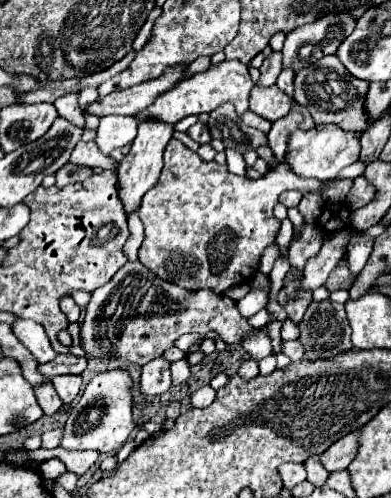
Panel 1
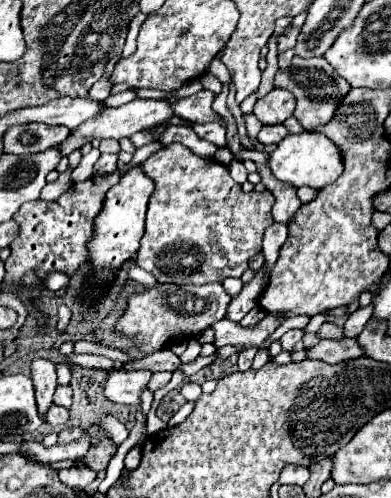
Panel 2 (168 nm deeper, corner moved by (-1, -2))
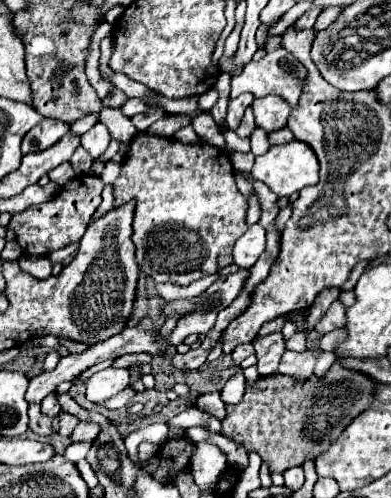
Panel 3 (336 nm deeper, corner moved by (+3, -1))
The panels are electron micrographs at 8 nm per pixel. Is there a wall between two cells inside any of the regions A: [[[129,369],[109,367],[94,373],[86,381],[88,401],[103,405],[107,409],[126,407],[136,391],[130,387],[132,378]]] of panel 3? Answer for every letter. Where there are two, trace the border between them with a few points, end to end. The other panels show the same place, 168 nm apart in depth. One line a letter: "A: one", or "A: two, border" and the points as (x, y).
A: two, border (128, 386), (110, 399), (105, 400), (102, 404)

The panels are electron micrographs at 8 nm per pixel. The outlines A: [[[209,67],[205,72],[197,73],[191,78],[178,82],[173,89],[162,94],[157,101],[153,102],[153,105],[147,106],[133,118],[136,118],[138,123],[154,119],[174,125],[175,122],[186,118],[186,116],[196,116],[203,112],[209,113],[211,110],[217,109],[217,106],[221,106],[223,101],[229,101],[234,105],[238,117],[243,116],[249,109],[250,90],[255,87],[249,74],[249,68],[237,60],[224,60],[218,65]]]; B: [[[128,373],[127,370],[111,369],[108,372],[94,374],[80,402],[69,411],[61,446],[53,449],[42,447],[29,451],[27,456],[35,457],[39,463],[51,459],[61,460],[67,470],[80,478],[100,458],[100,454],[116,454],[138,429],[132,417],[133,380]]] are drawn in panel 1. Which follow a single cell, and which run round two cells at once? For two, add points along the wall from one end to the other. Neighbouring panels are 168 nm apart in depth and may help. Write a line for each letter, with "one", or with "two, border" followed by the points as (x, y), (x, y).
A: one
B: two, border (61, 445), (70, 450), (96, 450), (100, 453)

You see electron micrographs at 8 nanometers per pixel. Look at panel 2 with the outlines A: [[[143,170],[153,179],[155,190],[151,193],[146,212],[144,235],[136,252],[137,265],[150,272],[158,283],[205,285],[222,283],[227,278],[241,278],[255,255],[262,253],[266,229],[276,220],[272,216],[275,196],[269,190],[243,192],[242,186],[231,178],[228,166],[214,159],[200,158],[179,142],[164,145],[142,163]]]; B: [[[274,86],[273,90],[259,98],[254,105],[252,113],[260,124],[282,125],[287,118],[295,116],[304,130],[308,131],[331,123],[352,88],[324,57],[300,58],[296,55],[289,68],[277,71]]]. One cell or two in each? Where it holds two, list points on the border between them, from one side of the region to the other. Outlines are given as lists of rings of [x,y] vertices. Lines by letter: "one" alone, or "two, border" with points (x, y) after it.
A: one
B: two, border (275, 87), (284, 88), (295, 98), (295, 115)

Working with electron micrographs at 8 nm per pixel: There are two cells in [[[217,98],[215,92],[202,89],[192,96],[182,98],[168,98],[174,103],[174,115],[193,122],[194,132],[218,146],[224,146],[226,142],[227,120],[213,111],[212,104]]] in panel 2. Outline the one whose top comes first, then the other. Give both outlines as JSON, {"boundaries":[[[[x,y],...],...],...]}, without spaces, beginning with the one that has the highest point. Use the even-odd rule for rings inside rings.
{"boundaries":[[[[202,89],[192,96],[182,98],[168,98],[174,103],[174,115],[191,121],[194,124],[220,123],[227,125],[227,120],[213,111],[212,104],[217,98],[215,92]]],[[[220,123],[195,124],[194,132],[218,146],[224,146],[226,142],[226,127]]]]}

